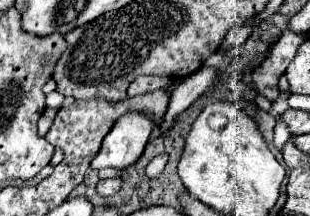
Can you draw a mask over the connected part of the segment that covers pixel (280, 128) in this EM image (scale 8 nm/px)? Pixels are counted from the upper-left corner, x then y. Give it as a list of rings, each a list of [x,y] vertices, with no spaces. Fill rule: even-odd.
[[[275,116],[275,140],[273,140],[273,144],[275,144],[275,148],[283,148],[283,144],[285,144],[285,140],[287,138],[291,138],[291,132],[287,130],[287,124],[283,122],[283,118],[281,116]]]

